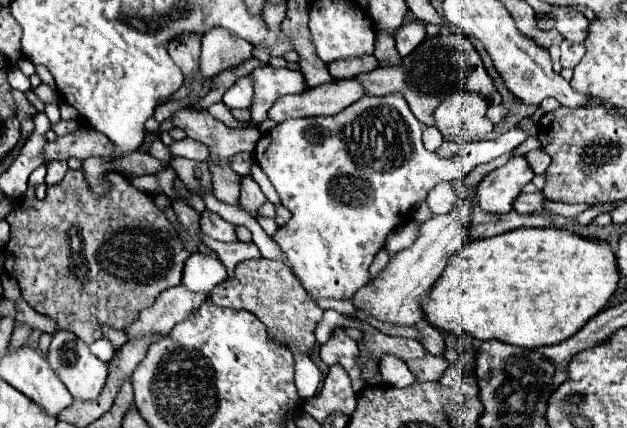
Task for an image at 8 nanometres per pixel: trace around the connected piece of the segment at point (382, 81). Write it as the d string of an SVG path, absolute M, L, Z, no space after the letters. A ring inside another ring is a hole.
M458 34L428 36L412 54L402 58L400 66L376 68L374 72L360 74L356 80L362 82L370 96L388 96L400 92L406 98L414 116L418 116L418 120L426 126L434 126L432 114L436 106L442 100L450 98L454 92L474 92L486 98L494 92L494 84L486 74L476 48L466 36Z

